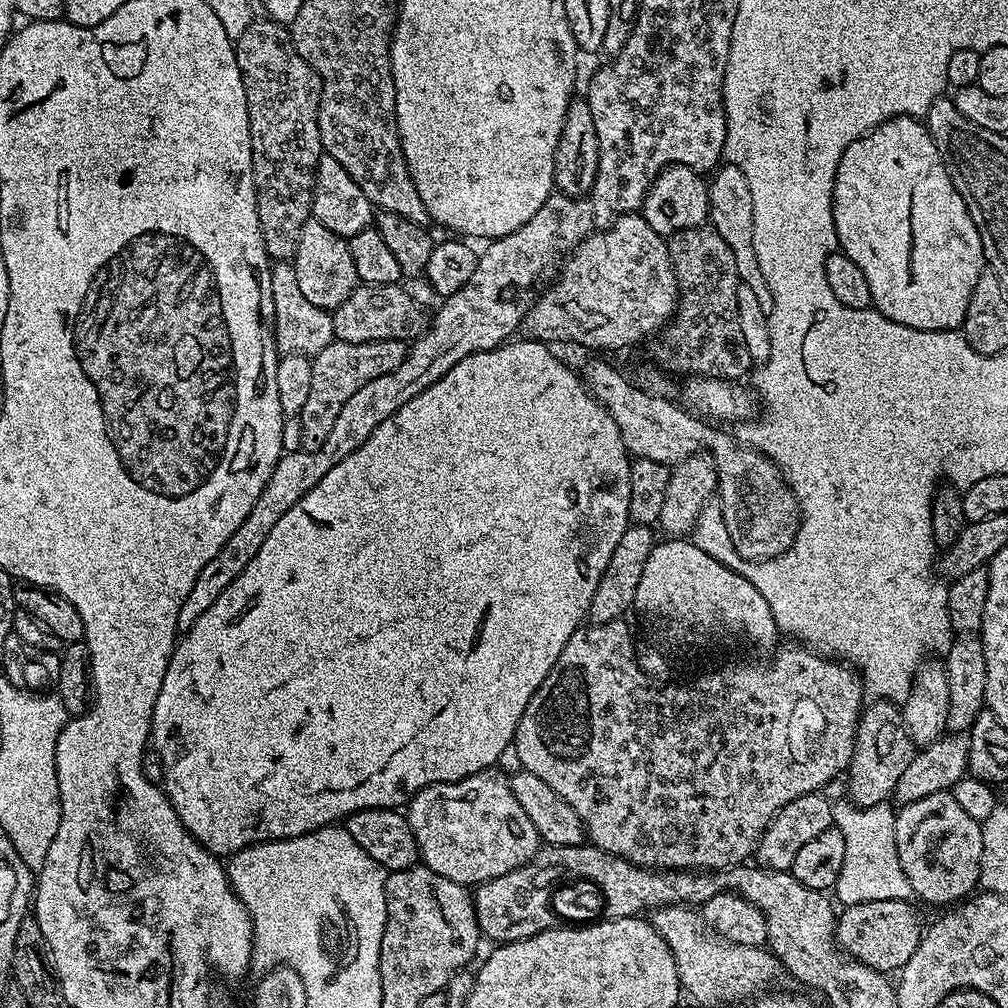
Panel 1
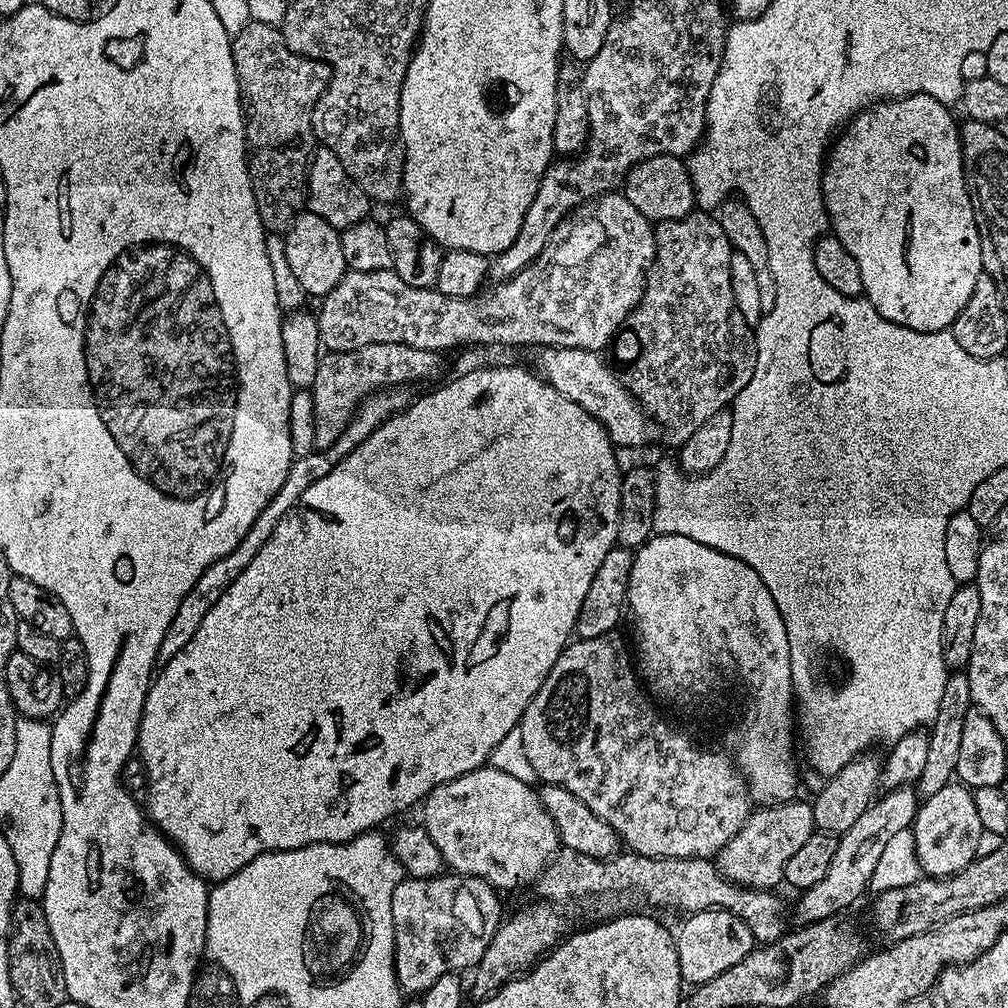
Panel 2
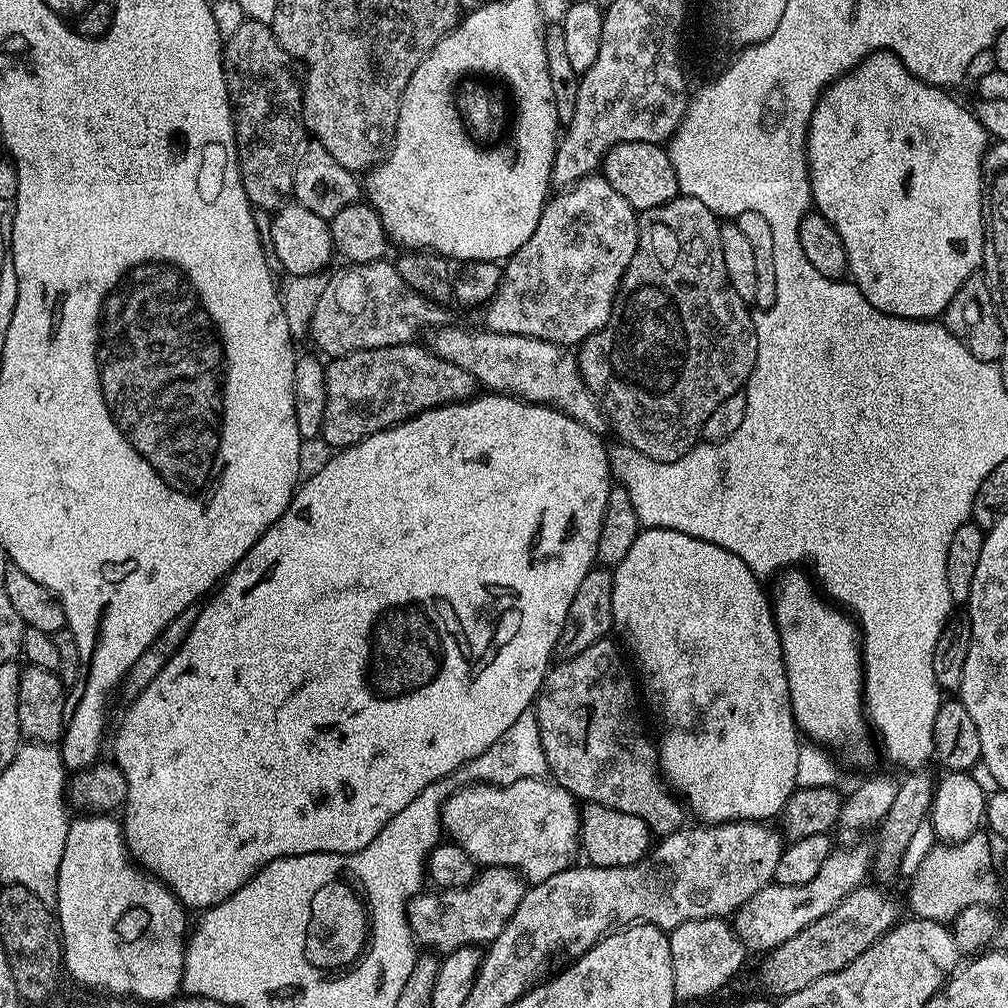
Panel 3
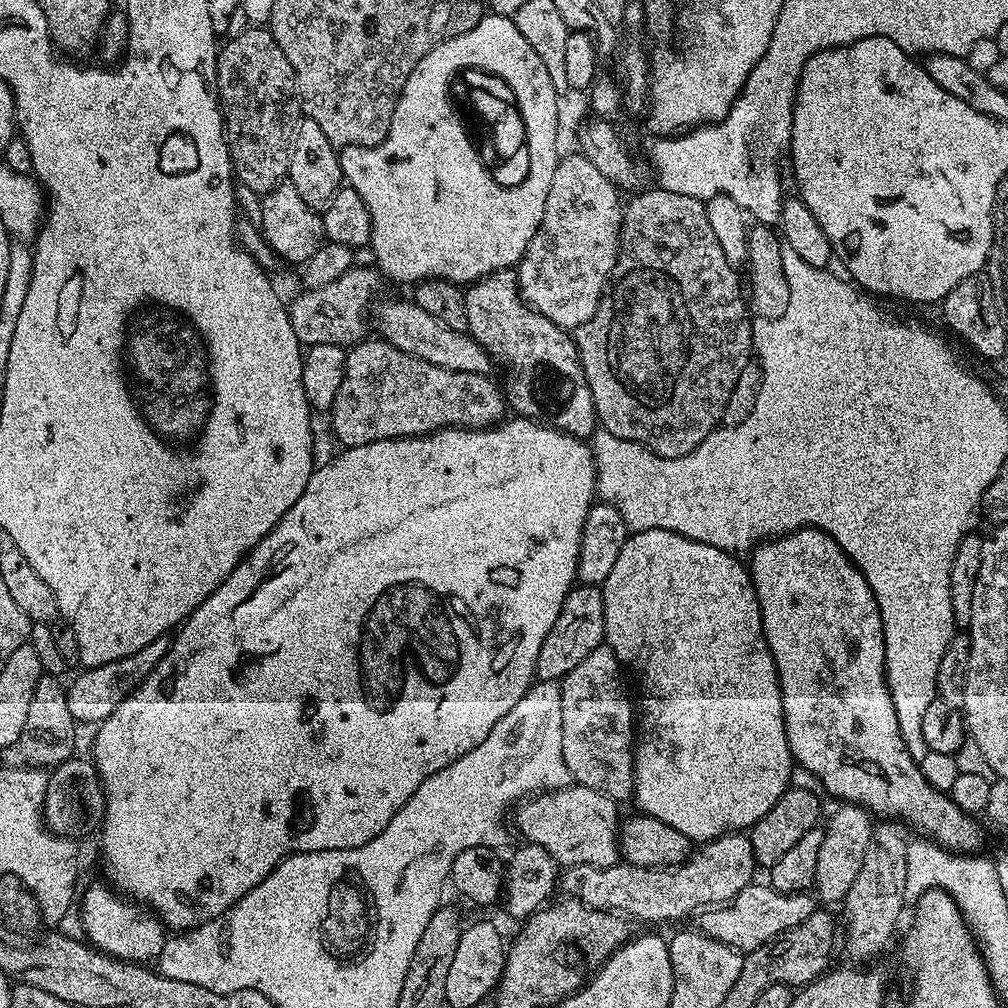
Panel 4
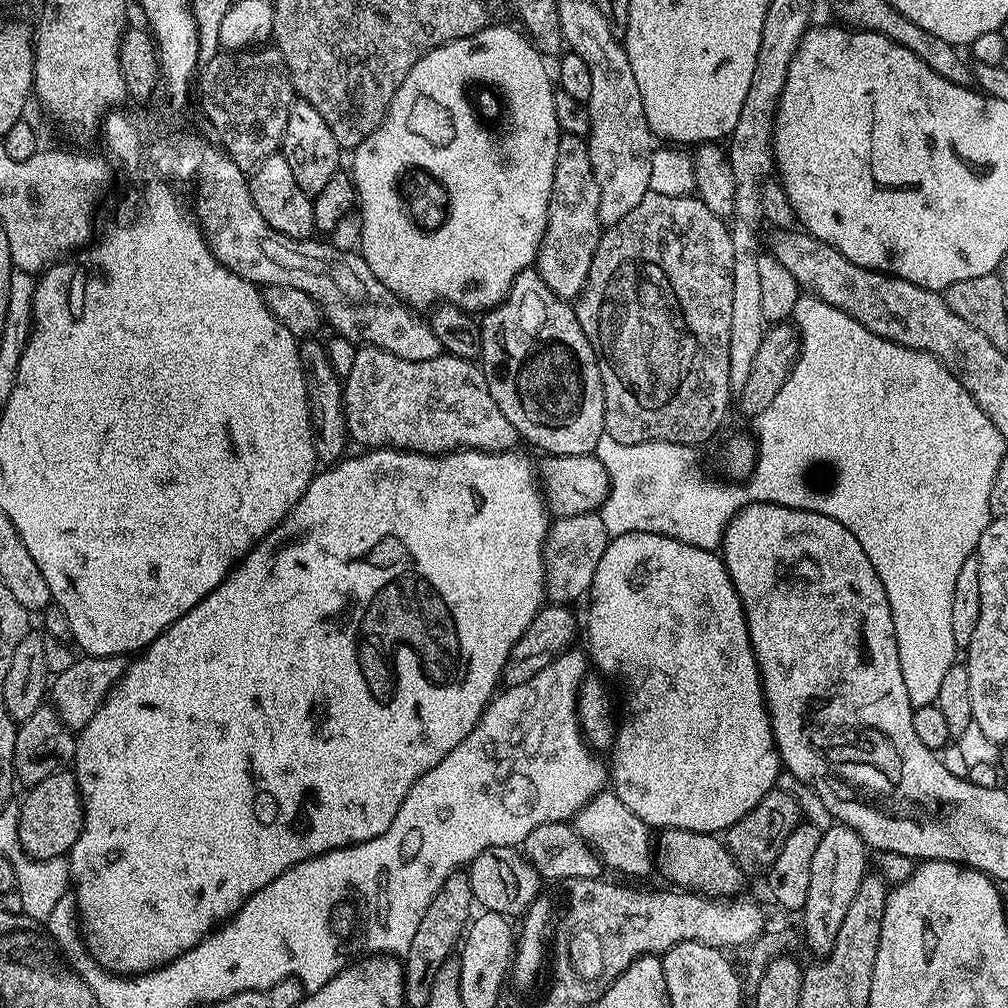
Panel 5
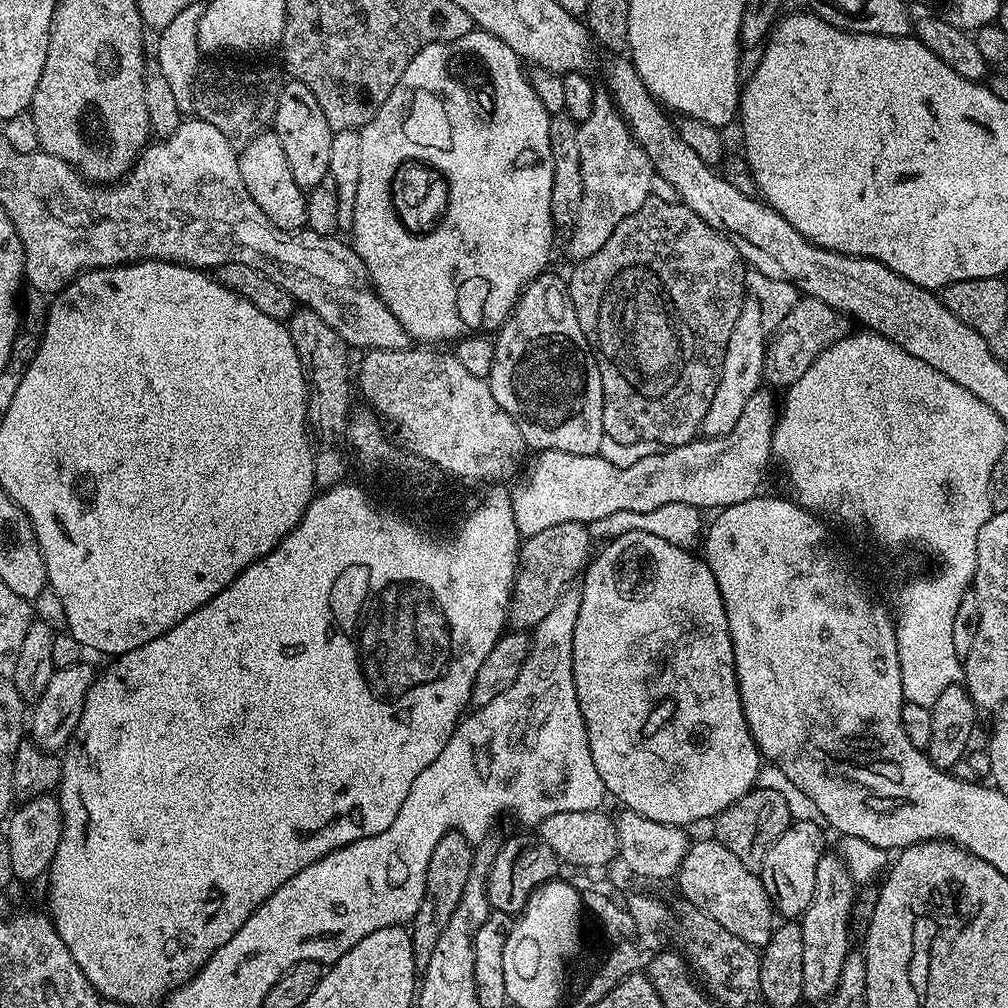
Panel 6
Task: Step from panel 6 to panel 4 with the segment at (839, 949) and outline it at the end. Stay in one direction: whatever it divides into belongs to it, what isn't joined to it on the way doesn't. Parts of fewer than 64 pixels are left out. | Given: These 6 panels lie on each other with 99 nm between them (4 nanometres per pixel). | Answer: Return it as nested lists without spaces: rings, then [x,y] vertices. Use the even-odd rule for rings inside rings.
[[[847,802],[841,803],[836,814],[827,817],[823,825],[822,847],[818,850],[818,870],[814,870],[814,896],[821,905],[843,905],[850,886],[854,886],[854,878],[858,878],[866,846],[870,846],[873,827],[874,820],[868,809]]]

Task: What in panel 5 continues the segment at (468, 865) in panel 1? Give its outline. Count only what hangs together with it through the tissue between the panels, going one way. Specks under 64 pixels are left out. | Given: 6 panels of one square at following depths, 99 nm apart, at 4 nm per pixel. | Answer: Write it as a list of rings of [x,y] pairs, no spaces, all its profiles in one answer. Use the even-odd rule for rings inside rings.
[[[611,790],[599,792],[590,802],[586,802],[586,806],[574,817],[574,827],[576,835],[600,857],[605,865],[608,864],[612,868],[617,868],[624,876],[648,876],[654,872],[654,836],[648,825],[642,822],[642,818],[638,818],[638,814],[634,814],[630,810],[630,806],[623,804],[616,793]]]

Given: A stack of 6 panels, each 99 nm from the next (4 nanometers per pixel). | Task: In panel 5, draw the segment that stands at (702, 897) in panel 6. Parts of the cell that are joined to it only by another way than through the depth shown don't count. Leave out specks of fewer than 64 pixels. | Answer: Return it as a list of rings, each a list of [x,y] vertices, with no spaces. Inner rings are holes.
[[[665,828],[663,831],[659,833],[655,837],[654,840],[654,868],[657,873],[661,872],[662,875],[665,876],[666,879],[669,880],[669,885],[675,886],[680,890],[687,890],[690,892],[698,892],[709,898],[731,898],[737,893],[741,891],[740,888],[744,884],[744,880],[746,880],[745,873],[741,872],[740,867],[736,865],[736,860],[732,857],[731,854],[728,853],[728,845],[725,843],[723,839],[719,835],[713,834],[711,832],[691,832],[690,830],[686,830],[685,828]]]

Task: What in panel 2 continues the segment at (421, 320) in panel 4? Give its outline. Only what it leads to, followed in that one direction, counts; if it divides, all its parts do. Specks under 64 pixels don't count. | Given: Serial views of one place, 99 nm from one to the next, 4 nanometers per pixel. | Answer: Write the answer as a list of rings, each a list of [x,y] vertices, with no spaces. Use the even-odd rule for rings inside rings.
[[[536,348],[533,351],[531,367],[536,375],[542,377],[562,398],[570,398],[577,406],[582,406],[590,418],[602,425],[617,449],[640,448],[648,440],[650,417],[640,407],[628,388],[621,383],[617,373],[600,352],[581,348]]]

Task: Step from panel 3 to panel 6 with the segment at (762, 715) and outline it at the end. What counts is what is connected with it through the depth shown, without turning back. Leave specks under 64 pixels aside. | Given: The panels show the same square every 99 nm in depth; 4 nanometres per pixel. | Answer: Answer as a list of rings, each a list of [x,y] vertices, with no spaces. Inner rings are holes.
[[[627,532],[609,539],[604,548],[595,553],[582,576],[578,622],[574,622],[574,650],[572,651],[572,669],[574,670],[574,690],[586,722],[586,734],[590,742],[590,754],[594,758],[594,770],[602,778],[605,793],[624,803],[629,812],[637,812],[654,822],[689,826],[699,820],[711,821],[726,806],[738,802],[746,793],[757,787],[762,757],[755,738],[750,734],[748,723],[742,710],[738,694],[736,667],[734,666],[734,646],[730,642],[730,626],[726,622],[726,606],[714,582],[714,574],[699,555],[689,549],[679,548],[666,538],[658,538],[645,532]]]

